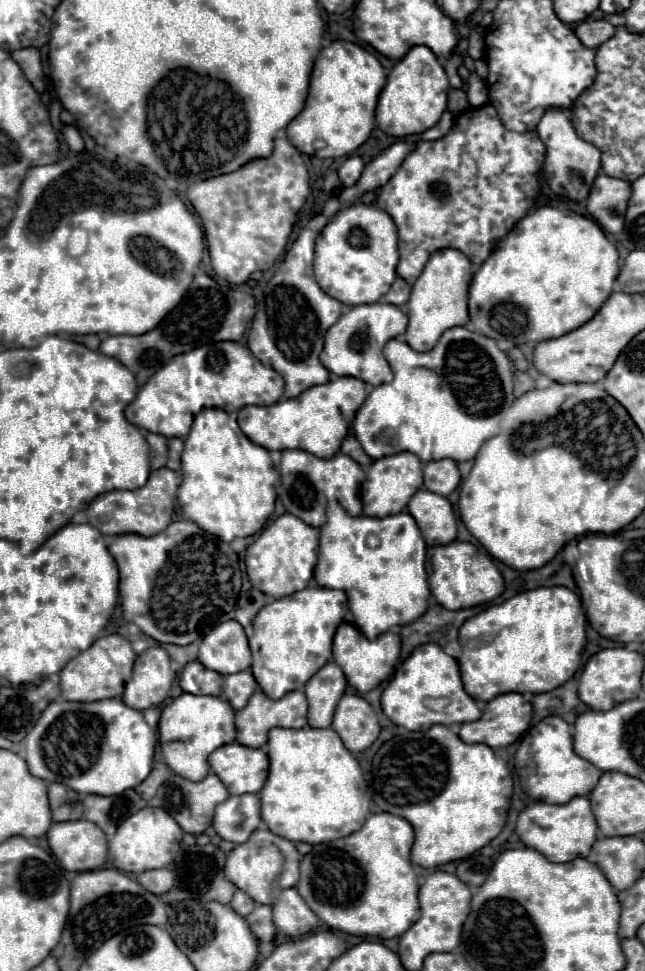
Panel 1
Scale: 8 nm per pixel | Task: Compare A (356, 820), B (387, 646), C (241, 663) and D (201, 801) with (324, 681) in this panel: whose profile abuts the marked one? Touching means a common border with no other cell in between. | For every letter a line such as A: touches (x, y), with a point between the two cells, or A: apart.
A: touches (318, 727)
B: touches (342, 672)
C: apart
D: apart

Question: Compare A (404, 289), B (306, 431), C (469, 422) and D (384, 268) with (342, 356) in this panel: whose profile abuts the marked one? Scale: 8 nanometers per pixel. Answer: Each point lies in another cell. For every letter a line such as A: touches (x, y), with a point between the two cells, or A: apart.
A: touches (392, 304)
B: touches (353, 377)
C: touches (388, 362)
D: touches (362, 303)

